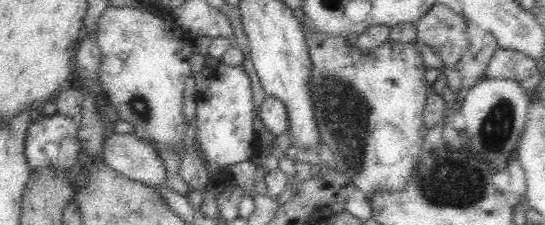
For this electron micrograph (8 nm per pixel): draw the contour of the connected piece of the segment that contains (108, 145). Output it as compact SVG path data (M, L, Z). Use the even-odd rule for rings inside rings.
M110 134L104 139L100 160L113 168L118 174L122 174L132 180L143 182L152 188L166 186L166 173L162 156L155 149L153 140L144 140L133 134Z

